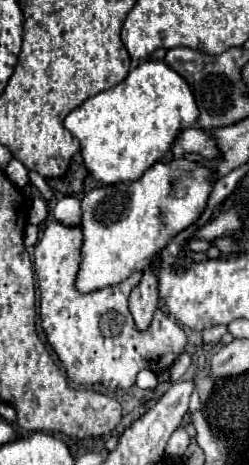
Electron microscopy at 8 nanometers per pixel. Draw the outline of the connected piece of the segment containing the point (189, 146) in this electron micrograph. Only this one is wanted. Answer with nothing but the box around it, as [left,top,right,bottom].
[76,127,222,295]

